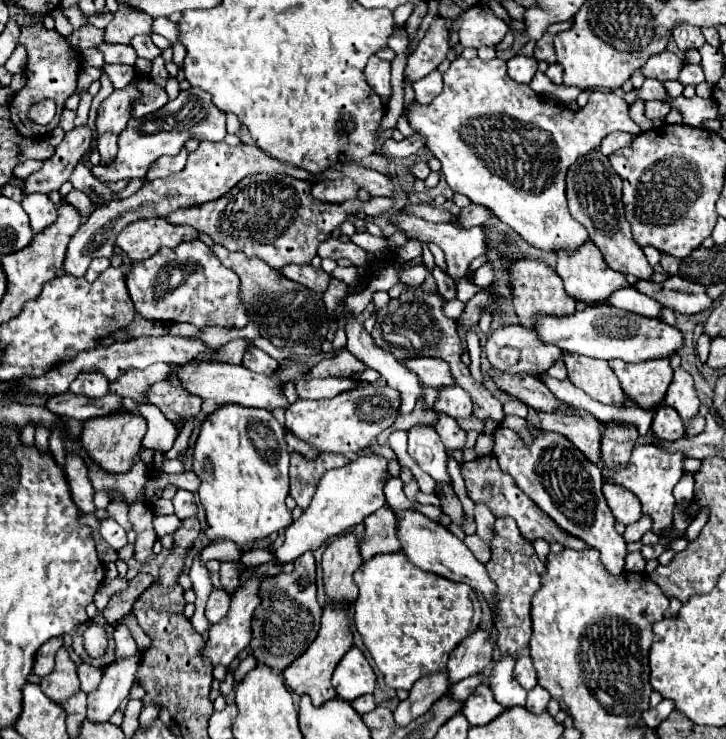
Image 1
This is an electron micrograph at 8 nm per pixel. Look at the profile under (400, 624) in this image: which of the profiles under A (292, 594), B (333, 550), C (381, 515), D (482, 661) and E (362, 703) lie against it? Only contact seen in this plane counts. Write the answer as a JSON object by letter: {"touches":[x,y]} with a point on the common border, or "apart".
{"A":"apart","B":{"touches":[355,581]},"C":{"touches":[382,553]},"D":{"touches":[458,645]},"E":"apart"}

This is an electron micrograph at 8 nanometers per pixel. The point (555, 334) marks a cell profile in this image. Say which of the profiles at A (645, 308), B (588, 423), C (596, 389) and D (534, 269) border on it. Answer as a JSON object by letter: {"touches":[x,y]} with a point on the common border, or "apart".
{"A":{"touches":[632,311]},"B":"apart","C":{"touches":[587,355]},"D":{"touches":[554,316]}}

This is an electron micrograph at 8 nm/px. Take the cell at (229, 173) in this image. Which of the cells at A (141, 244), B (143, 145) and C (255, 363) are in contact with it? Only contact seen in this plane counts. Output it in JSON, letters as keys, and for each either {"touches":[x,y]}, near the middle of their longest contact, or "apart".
{"A":{"touches":[134,221]},"B":{"touches":[211,141]},"C":"apart"}

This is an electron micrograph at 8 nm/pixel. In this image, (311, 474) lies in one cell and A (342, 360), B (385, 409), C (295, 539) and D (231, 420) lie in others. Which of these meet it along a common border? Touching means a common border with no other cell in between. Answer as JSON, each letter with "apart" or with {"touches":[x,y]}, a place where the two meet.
{"A":"apart","B":{"touches":[339,453]},"C":{"touches":[315,491]},"D":{"touches":[289,473]}}

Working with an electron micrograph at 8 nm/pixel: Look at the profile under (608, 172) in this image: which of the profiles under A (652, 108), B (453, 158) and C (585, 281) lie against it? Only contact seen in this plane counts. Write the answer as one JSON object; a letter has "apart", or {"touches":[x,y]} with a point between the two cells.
{"A":"apart","B":{"touches":[566,195]},"C":{"touches":[605,259]}}

